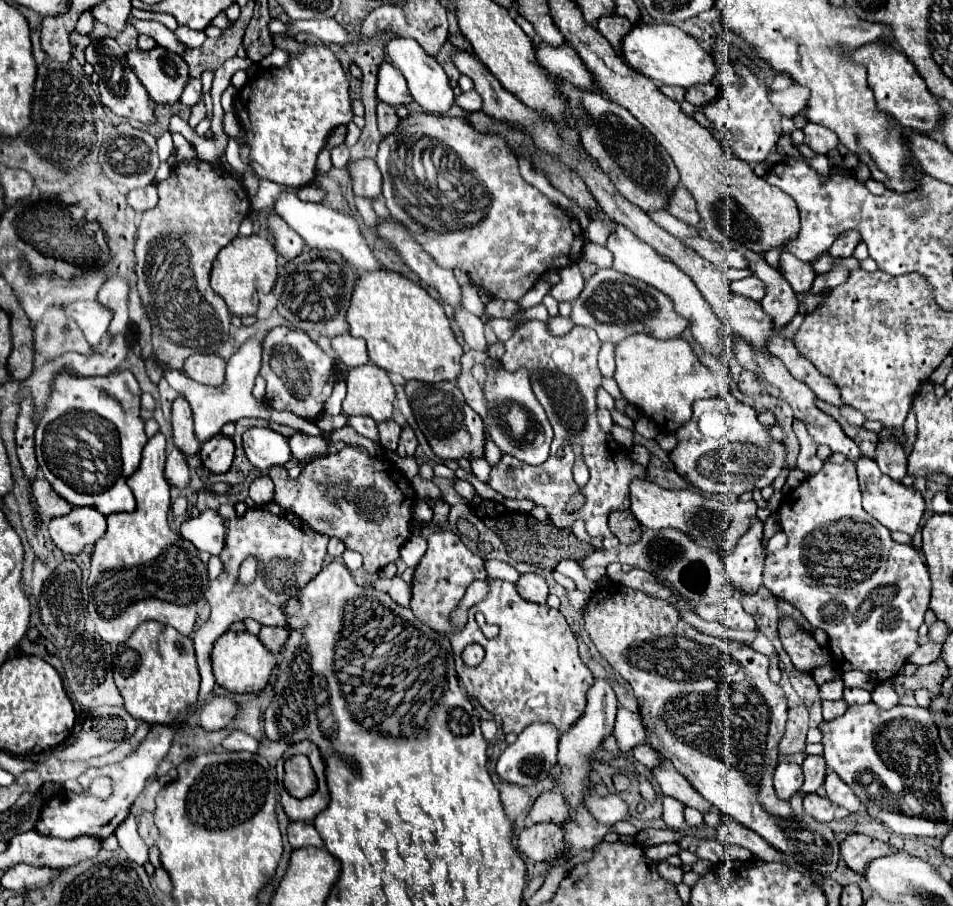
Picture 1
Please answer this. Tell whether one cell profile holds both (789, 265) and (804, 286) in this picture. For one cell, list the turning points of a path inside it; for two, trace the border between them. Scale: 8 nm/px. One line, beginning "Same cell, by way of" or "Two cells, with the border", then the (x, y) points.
Same cell, by way of (800, 287)

